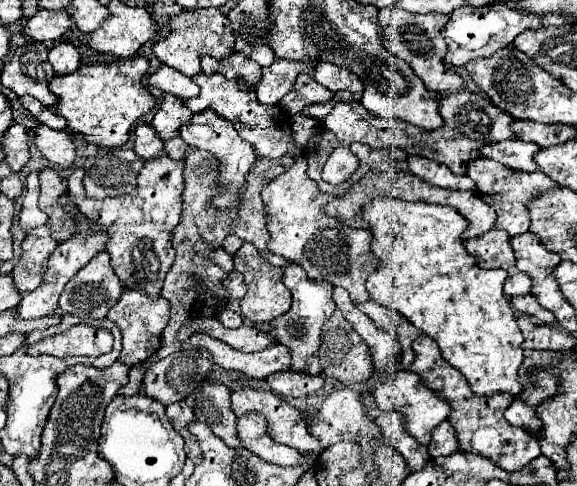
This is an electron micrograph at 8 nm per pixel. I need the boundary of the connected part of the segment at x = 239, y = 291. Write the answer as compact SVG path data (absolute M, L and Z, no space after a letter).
M231 270L229 272L229 278L225 280L225 286L229 288L229 292L231 292L231 298L229 300L235 300L235 298L243 298L245 296L245 280L241 278L241 272L237 272L237 270Z

